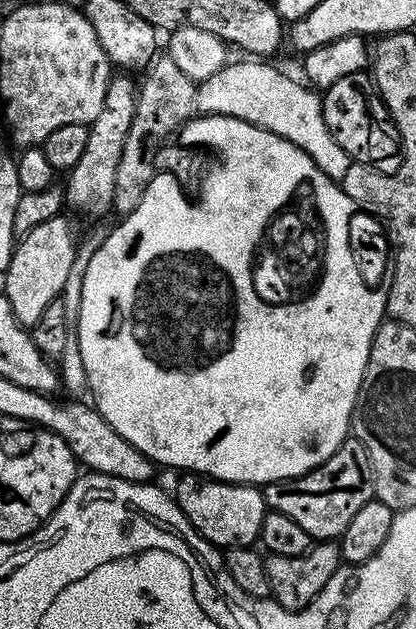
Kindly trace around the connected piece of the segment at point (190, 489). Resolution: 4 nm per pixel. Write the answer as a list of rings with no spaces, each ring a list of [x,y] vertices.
[[[183,472],[178,486],[172,489],[180,511],[192,523],[200,536],[219,550],[244,549],[258,541],[260,527],[268,506],[263,490],[256,485],[244,485],[233,481],[215,481],[200,473]]]

